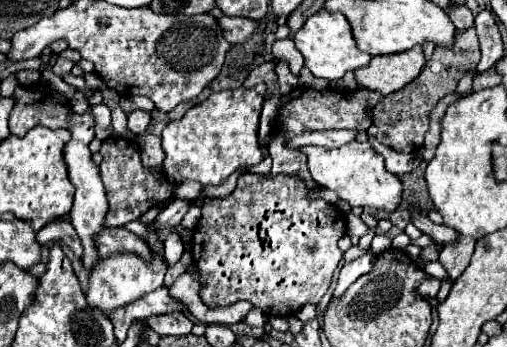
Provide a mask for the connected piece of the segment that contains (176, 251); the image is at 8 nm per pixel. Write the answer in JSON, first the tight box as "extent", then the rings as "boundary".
{"extent":[165,235,183,267],"boundary":[[[169,235],[167,237],[167,241],[165,241],[165,261],[167,261],[167,265],[171,267],[171,265],[175,265],[179,259],[181,259],[181,255],[183,255],[183,243],[181,243],[181,239],[175,235]]]}

